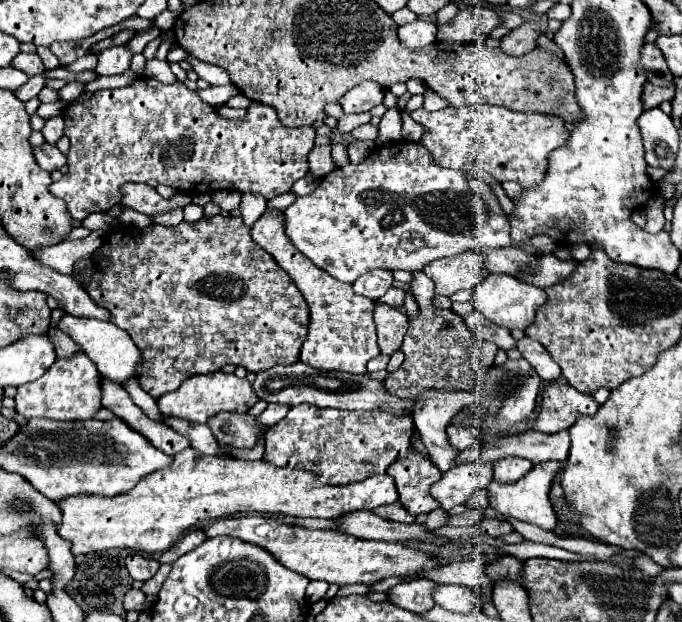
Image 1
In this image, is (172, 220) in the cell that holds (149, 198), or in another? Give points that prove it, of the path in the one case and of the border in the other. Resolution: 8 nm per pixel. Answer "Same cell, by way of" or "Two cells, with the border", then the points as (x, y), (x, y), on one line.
Two cells, with the border (153, 217), (157, 216), (158, 214), (165, 214), (171, 212), (172, 210), (177, 210), (178, 208), (183, 209)

